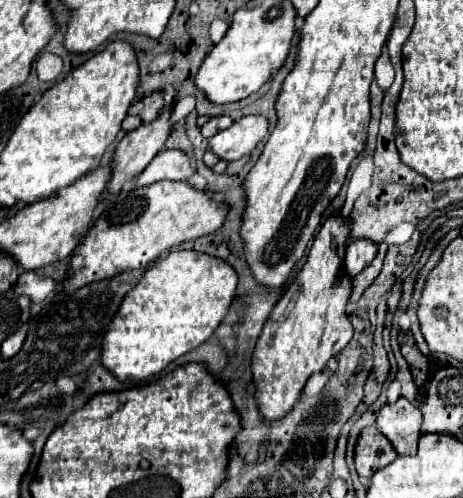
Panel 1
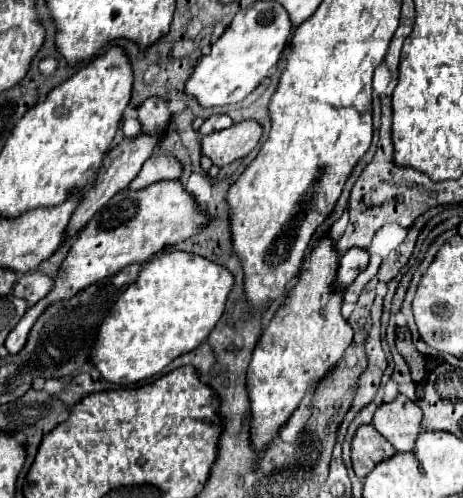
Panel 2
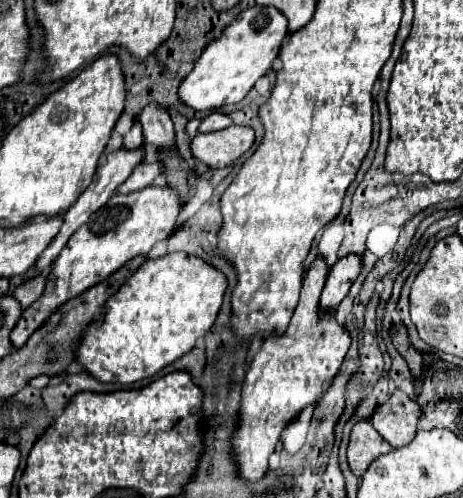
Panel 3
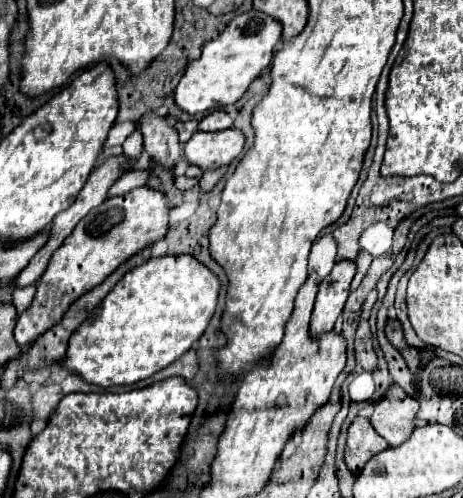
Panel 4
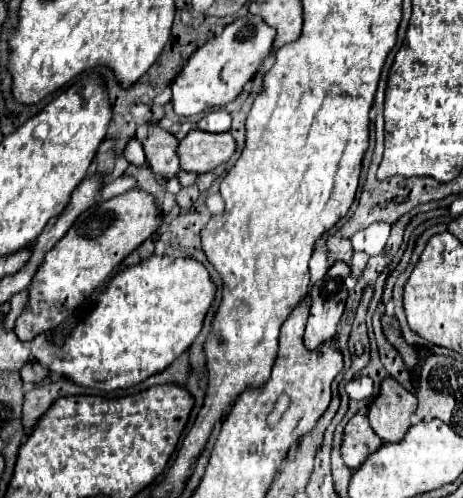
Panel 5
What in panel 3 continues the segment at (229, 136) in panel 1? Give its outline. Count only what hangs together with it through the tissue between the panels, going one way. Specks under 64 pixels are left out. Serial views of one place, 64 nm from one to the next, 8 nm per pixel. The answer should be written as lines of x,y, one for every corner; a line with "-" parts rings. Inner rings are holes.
232,124
230,128
218,132
196,134
192,138
192,154
212,170
226,168
252,148
254,138
256,134
250,126

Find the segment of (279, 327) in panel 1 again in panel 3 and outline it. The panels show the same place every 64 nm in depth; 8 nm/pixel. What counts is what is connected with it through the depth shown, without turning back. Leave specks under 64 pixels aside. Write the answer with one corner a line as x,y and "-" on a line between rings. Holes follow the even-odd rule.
316,258
310,264
310,268
302,280
298,306
294,308
294,314
292,314
292,320
290,320
286,332
284,334
268,334
248,366
244,386
242,386
242,422
240,422
240,428
236,430
236,436
232,438
234,460
240,466
240,476
248,482
256,482
266,474
268,458
280,440
280,432
302,408
312,404
322,394
322,384
336,376
336,372
338,372
340,364
344,362
344,356
350,348
350,332
336,322
334,312
332,312
332,316
320,316
320,292
324,290
324,280
326,280
328,272
330,272
330,268
322,258

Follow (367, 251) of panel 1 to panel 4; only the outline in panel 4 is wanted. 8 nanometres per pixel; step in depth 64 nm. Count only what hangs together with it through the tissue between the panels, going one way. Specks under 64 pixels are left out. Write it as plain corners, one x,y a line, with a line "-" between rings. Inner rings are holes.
342,260
320,282
320,290
316,296
312,322
310,322
312,336
330,332
334,328
334,322
350,294
350,282
354,274
356,274
356,264
352,260

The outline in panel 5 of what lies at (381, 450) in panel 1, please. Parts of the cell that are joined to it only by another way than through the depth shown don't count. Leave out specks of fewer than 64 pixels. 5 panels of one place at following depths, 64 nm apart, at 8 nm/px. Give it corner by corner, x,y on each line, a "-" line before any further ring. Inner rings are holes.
356,414
344,428
342,460
354,472
382,444
384,442
380,440
380,436
376,436
376,432
372,432
368,418
362,414

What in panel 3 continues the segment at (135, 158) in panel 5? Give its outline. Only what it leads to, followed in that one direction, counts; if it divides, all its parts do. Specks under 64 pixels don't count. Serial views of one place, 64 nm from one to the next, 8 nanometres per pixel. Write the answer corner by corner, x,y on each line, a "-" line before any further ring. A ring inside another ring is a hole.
134,120
134,124
132,124
132,128
128,130
128,134
124,136
124,148
138,148
140,144
142,144
144,140
142,140
142,128
140,128
140,122
138,120

